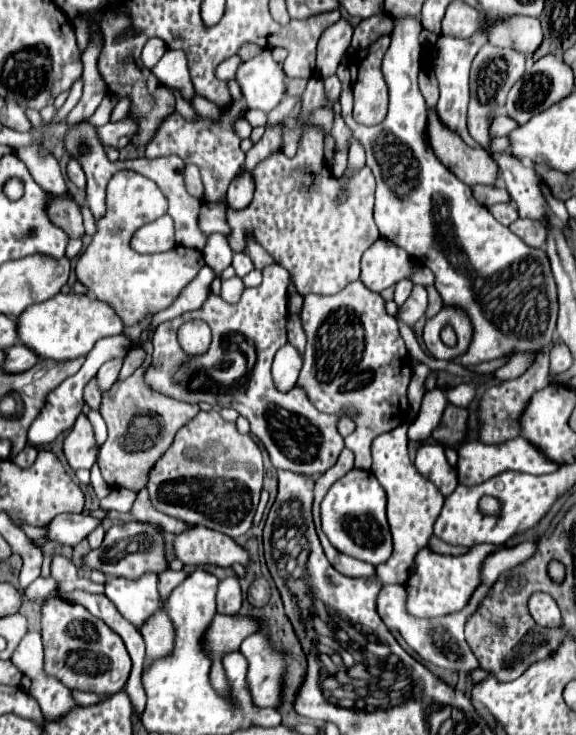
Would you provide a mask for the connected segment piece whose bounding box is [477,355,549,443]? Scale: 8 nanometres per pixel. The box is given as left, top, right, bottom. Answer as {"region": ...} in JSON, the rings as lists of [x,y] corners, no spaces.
{"region":[[[539,355],[535,359],[535,363],[521,377],[517,377],[513,381],[503,381],[501,385],[489,387],[479,401],[479,421],[481,421],[481,427],[479,427],[479,433],[477,433],[479,441],[505,443],[507,439],[517,437],[519,435],[517,419],[519,419],[521,411],[525,409],[527,401],[531,399],[531,395],[549,385],[547,373],[549,373],[549,355]]]}

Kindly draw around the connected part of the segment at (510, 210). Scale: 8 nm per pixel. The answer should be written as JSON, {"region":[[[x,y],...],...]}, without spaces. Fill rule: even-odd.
{"region":[[[491,205],[489,207],[489,213],[501,221],[503,225],[511,225],[515,219],[517,219],[517,209],[515,205]]]}

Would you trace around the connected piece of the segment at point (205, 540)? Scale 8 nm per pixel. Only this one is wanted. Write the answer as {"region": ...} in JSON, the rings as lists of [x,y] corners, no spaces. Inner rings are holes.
{"region":[[[193,527],[191,531],[177,535],[175,555],[185,565],[195,567],[233,567],[235,563],[247,567],[249,563],[249,553],[241,545],[237,545],[231,537],[221,535],[219,531],[211,531],[207,527]]]}

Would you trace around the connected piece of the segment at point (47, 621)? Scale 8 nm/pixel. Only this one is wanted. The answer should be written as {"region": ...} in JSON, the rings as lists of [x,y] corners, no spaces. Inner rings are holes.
{"region":[[[55,597],[49,603],[45,603],[41,609],[41,625],[43,625],[43,647],[45,647],[43,671],[47,675],[57,677],[67,687],[81,689],[81,691],[93,691],[97,695],[117,693],[125,687],[129,673],[131,673],[131,659],[129,659],[129,653],[127,653],[121,637],[117,633],[113,633],[99,617],[91,615],[83,605]]]}

